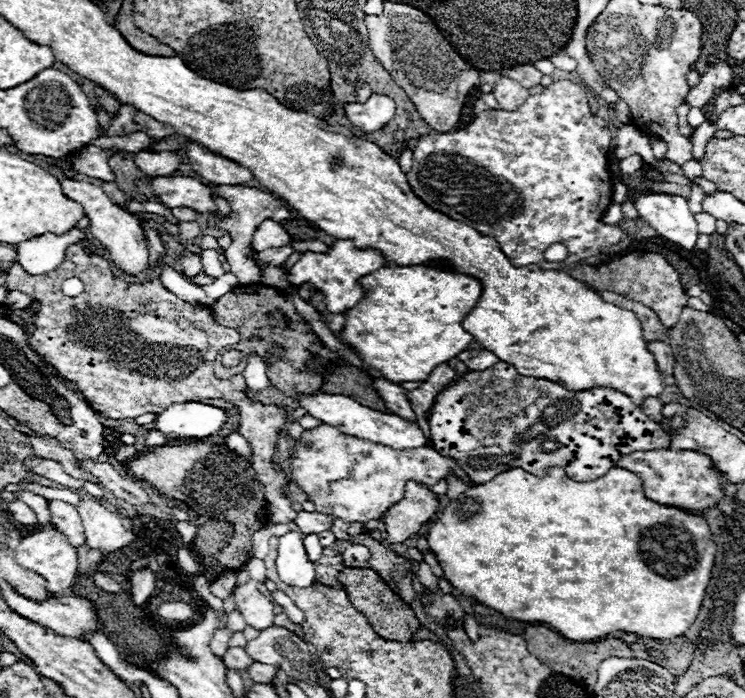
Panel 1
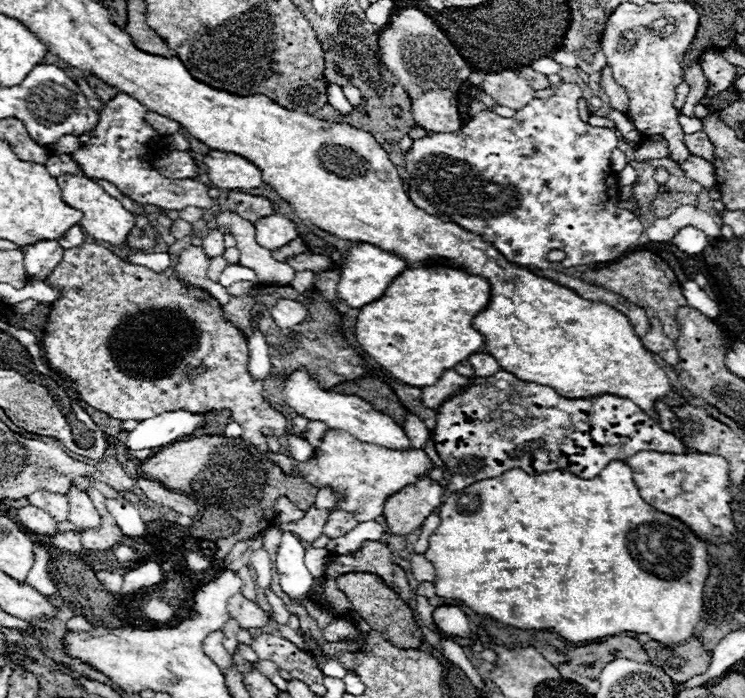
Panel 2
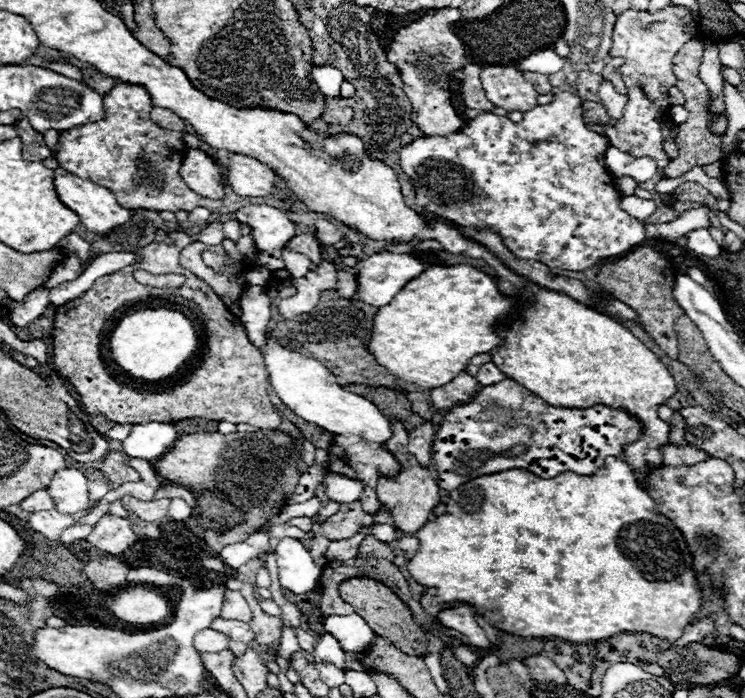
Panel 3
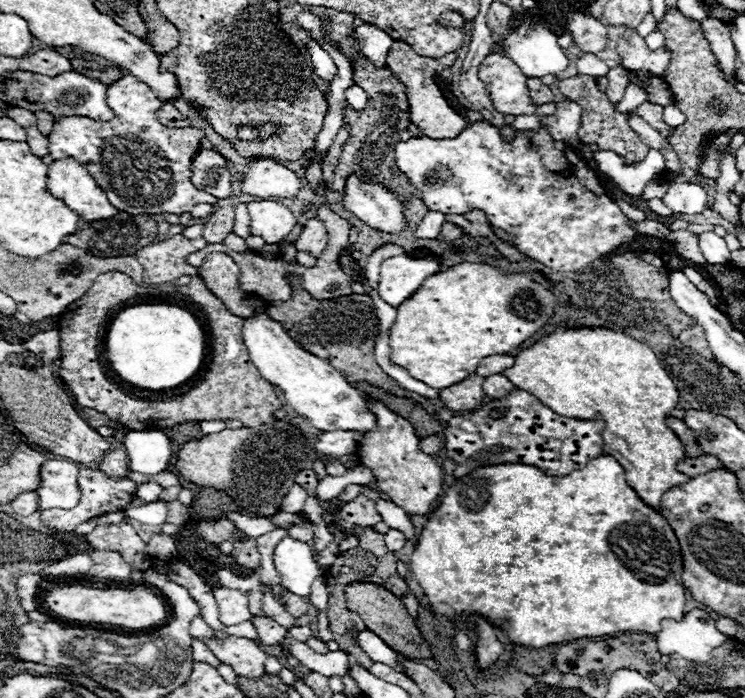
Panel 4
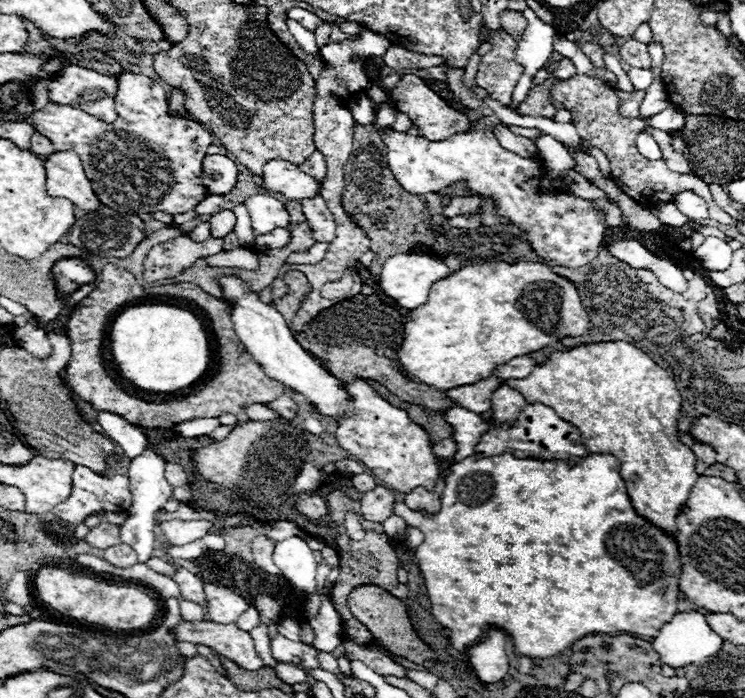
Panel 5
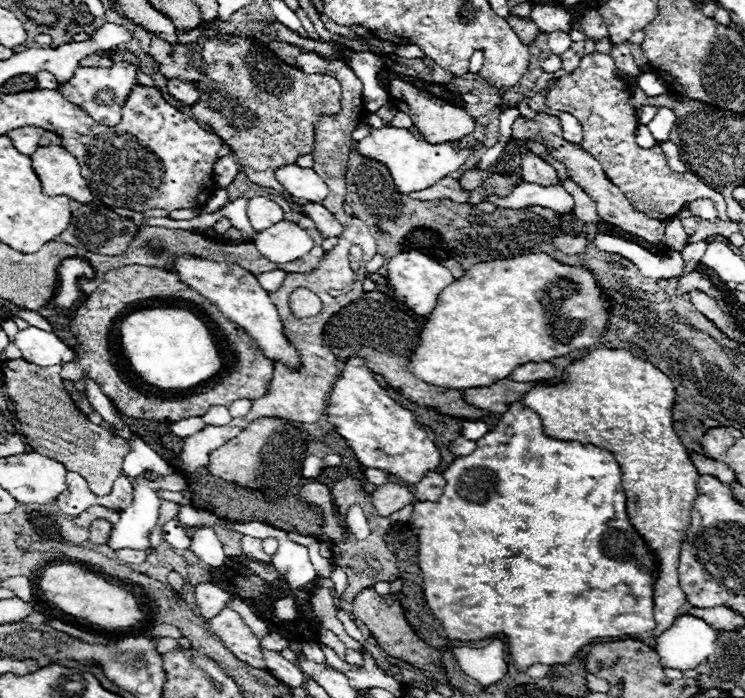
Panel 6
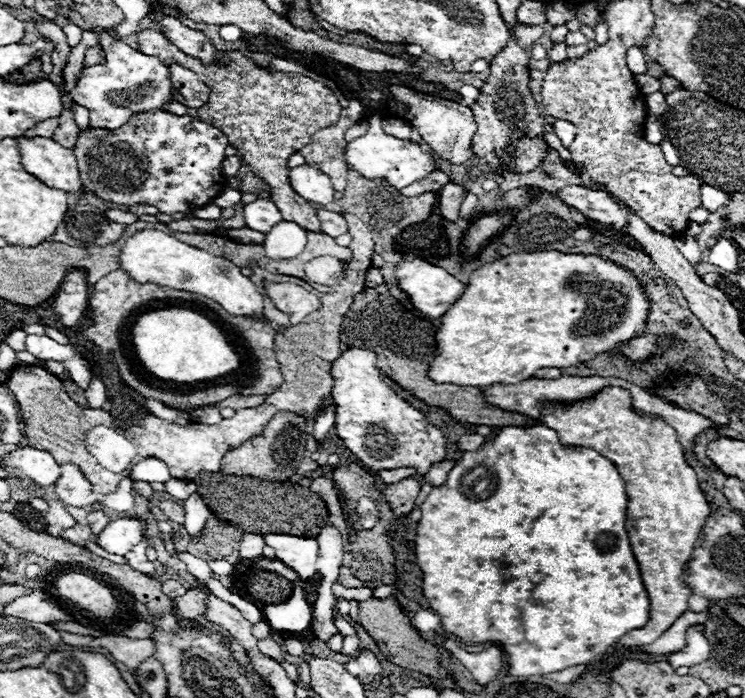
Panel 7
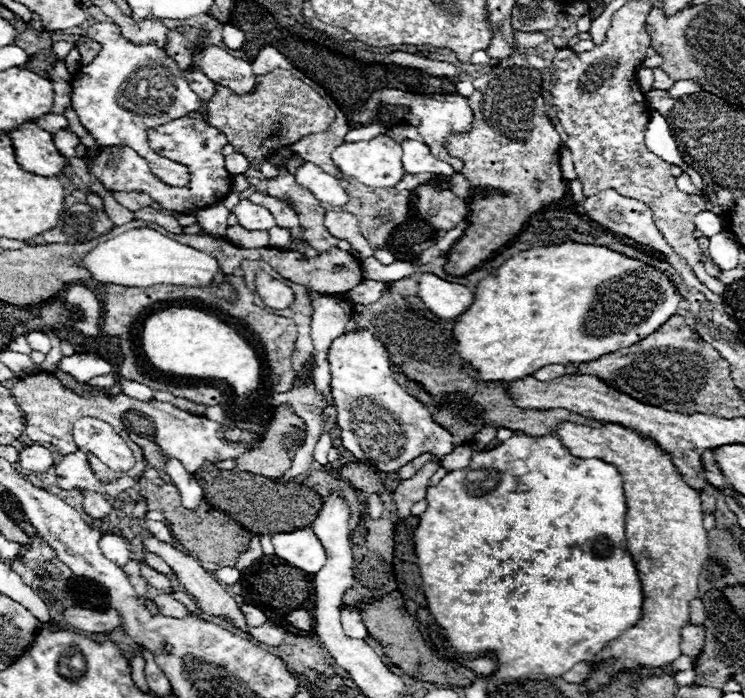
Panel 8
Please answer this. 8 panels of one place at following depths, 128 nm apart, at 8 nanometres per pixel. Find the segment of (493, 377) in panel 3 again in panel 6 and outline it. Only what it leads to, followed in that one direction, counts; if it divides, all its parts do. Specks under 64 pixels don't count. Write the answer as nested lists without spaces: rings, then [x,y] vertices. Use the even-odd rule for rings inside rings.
[[[510,404],[510,408],[498,416],[496,426],[476,442],[476,450],[468,456],[456,458],[444,472],[446,486],[438,502],[416,502],[410,524],[418,530],[418,566],[424,578],[424,596],[430,612],[442,622],[442,628],[450,640],[482,640],[490,636],[504,636],[510,646],[510,654],[524,672],[530,664],[568,664],[576,652],[600,638],[618,638],[652,632],[656,628],[654,620],[654,582],[658,574],[658,564],[654,552],[648,548],[646,540],[632,528],[626,512],[626,494],[622,488],[622,472],[618,462],[608,450],[594,446],[582,446],[578,442],[560,442],[544,434],[542,420],[538,414],[524,404]]]

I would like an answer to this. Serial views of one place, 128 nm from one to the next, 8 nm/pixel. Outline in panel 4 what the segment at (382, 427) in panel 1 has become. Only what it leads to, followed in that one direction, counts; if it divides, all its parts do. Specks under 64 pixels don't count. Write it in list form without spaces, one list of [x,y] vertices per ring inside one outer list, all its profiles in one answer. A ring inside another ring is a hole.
[[[266,312],[256,318],[244,318],[242,336],[250,360],[254,362],[258,372],[270,384],[280,388],[284,392],[286,404],[292,406],[300,416],[304,416],[312,426],[316,426],[318,430],[354,430],[360,434],[376,428],[376,416],[370,412],[368,400],[356,388],[352,388],[326,360],[320,360],[302,350],[288,336],[284,326],[272,320]]]

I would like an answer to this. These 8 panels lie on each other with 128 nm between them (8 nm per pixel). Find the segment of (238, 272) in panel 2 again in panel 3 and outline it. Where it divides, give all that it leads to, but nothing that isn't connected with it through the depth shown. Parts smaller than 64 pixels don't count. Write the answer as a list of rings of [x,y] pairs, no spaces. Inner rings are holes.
[[[260,266],[260,268],[248,270],[248,272],[244,274],[244,278],[246,278],[248,286],[266,286],[268,280],[270,280],[270,272],[268,272],[264,266]]]

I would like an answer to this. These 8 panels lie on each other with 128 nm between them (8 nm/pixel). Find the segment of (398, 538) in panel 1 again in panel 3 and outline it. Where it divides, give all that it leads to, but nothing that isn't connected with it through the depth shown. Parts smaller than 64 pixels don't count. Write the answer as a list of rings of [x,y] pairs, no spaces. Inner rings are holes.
[[[394,418],[390,420],[390,424],[392,424],[392,430],[394,430],[394,436],[388,442],[384,442],[384,446],[400,460],[404,470],[394,478],[380,478],[376,494],[378,494],[380,502],[392,514],[394,526],[398,530],[402,530],[402,532],[418,532],[430,520],[434,506],[438,506],[438,502],[440,502],[440,486],[434,480],[434,474],[428,468],[422,468],[420,462],[408,452],[408,448],[406,448],[408,446],[408,432],[402,428],[402,424],[398,420],[394,420]]]

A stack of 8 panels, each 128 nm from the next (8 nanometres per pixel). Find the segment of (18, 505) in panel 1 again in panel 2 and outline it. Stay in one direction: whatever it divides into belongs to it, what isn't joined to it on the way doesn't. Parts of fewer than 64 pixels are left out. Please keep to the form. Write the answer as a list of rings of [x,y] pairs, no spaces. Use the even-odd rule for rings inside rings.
[[[28,504],[24,508],[18,510],[18,520],[22,522],[22,526],[26,526],[32,532],[38,534],[48,534],[48,536],[56,536],[56,520],[52,520],[44,510]]]

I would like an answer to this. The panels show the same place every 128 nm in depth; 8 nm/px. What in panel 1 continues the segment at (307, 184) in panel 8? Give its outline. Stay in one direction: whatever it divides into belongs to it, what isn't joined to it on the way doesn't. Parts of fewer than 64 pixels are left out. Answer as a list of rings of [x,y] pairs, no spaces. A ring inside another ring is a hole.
[[[194,142],[186,146],[186,162],[210,184],[234,186],[234,184],[246,184],[254,178],[248,168],[242,168],[236,162],[226,160]]]

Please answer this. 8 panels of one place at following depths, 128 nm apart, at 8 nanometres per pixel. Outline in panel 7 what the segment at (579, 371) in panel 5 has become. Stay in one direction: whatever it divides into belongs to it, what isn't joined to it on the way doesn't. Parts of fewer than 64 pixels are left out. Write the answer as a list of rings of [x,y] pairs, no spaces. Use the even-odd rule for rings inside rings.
[[[606,386],[594,396],[574,404],[542,404],[540,420],[556,430],[562,444],[594,448],[610,456],[628,490],[626,530],[638,560],[642,580],[650,598],[650,620],[644,628],[628,632],[618,640],[622,646],[652,644],[672,622],[688,610],[690,588],[682,582],[682,566],[692,558],[694,542],[702,530],[710,504],[700,490],[696,472],[688,466],[682,446],[660,416],[650,418],[632,408],[632,396],[624,388]]]

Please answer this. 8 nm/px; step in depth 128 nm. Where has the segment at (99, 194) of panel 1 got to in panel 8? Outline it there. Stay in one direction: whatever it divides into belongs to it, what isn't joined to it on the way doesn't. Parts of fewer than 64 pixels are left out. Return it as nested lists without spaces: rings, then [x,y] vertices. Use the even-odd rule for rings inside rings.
[[[26,122],[22,128],[16,128],[8,136],[12,138],[12,144],[14,144],[14,150],[18,156],[18,164],[22,164],[22,168],[26,168],[28,172],[38,172],[38,176],[58,176],[64,172],[66,158],[54,146],[52,134],[40,130],[34,122]]]

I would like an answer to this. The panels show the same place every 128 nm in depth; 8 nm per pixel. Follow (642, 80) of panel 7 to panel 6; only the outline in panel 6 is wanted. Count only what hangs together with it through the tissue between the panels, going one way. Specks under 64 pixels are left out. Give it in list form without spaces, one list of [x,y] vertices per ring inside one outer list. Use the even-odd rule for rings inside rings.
[[[624,42],[622,46],[612,46],[612,58],[614,58],[616,68],[626,72],[626,74],[630,74],[632,78],[642,72],[640,66],[634,62],[634,58],[630,54],[630,44],[628,42]]]

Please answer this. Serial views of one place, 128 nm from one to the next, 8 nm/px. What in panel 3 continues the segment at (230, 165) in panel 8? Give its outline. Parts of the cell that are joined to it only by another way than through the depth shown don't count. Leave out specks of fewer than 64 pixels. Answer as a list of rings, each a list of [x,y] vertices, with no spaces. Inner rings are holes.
[[[190,148],[182,160],[180,176],[198,194],[220,200],[224,198],[224,176],[222,168],[212,162],[202,150]]]

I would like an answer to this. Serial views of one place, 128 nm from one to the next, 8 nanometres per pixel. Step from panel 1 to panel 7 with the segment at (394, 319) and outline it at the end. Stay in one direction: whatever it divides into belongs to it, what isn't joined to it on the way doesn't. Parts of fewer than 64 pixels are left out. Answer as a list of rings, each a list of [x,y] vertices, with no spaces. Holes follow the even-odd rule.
[[[558,250],[548,252],[534,252],[534,254],[510,254],[506,258],[494,260],[476,268],[466,284],[466,292],[450,306],[450,312],[440,318],[440,326],[436,330],[436,356],[428,368],[428,374],[434,382],[448,382],[458,386],[492,386],[492,384],[516,384],[520,380],[530,378],[538,368],[562,368],[562,366],[576,366],[578,362],[592,360],[596,354],[610,350],[618,342],[626,342],[644,332],[644,324],[648,318],[648,302],[642,294],[638,280],[624,268],[618,268],[614,262],[602,260],[598,256],[582,256],[582,254],[562,254]]]

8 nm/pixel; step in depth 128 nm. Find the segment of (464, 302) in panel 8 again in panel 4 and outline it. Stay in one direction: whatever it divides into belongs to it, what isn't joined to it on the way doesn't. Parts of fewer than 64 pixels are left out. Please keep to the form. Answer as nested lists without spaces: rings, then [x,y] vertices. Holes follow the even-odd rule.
[[[410,256],[386,258],[380,264],[378,294],[390,306],[398,306],[410,298],[430,274],[440,270],[442,264],[438,260],[422,260]]]

